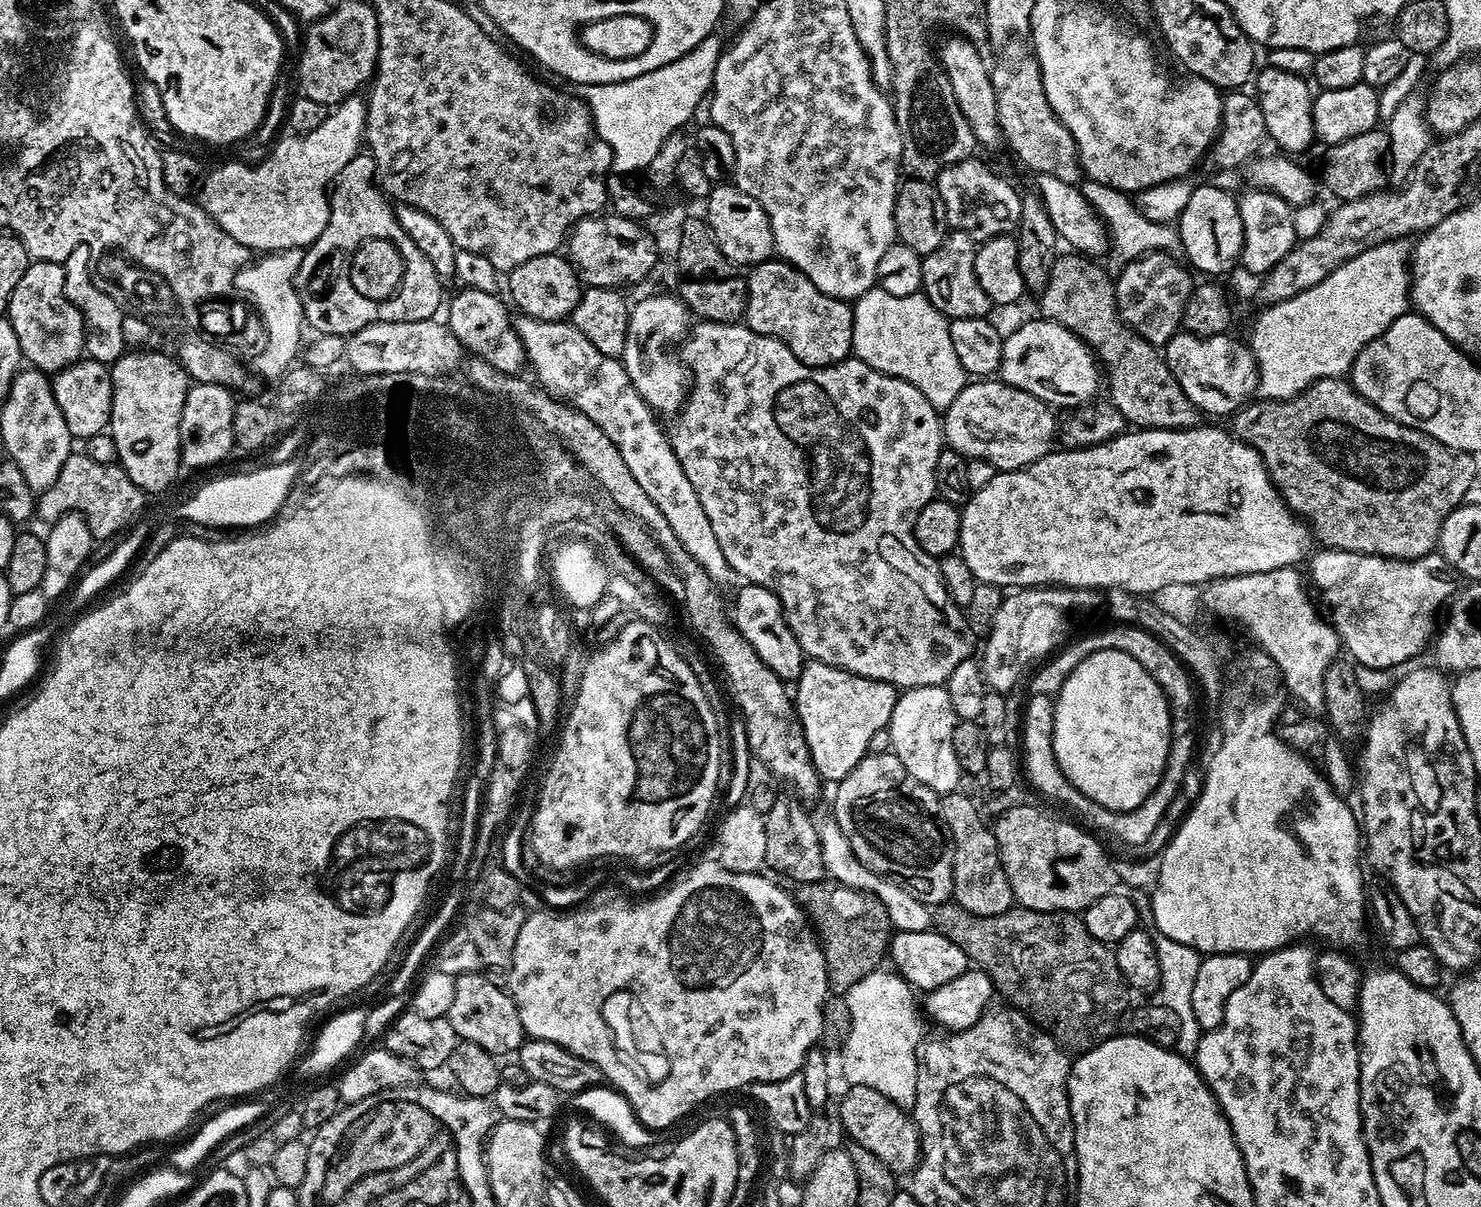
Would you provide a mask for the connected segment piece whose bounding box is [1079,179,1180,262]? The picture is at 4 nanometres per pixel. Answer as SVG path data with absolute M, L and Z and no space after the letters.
M1085 179L1079 185L1079 189L1090 202L1092 211L1103 220L1111 251L1116 251L1121 256L1121 261L1136 260L1148 252L1175 253L1180 248L1179 231L1171 223L1160 223L1146 218L1129 193L1119 192L1117 188L1111 188L1090 179Z

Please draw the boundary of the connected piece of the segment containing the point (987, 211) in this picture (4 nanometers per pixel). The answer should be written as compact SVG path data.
M969 158L946 165L935 176L938 194L942 194L942 206L946 206L949 229L974 233L983 242L995 236L1015 233L1022 214L1021 193L1008 180L1003 180L992 168L987 168L977 158Z

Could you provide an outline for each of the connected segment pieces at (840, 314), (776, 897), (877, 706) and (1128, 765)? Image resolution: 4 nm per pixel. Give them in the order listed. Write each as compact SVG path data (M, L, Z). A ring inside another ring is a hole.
M779 258L751 265L746 279L748 297L742 320L750 330L780 340L811 368L828 368L831 364L841 364L849 359L854 330L849 301L822 294L822 290L818 290L806 274Z
M703 863L690 869L684 877L673 879L663 890L647 898L629 898L627 895L619 894L620 896L608 896L605 900L593 899L571 910L529 911L518 932L513 964L508 969L506 988L518 1010L518 1018L522 1018L525 1033L533 1040L558 1042L558 1046L570 1050L570 1054L576 1054L586 1062L594 1062L594 1066L602 1070L604 1080L628 1099L628 1104L636 1117L647 1128L653 1130L670 1127L675 1120L682 1119L691 1108L698 1107L703 1100L708 1100L719 1092L732 1092L735 1088L747 1089L754 1084L790 1078L790 1074L800 1071L806 1054L817 1047L819 1040L816 1039L824 1032L824 1003L830 999L826 958L804 909L796 902L795 895L791 891L779 888L775 884L775 879L767 880L759 871L736 873L734 870L724 869L722 865ZM616 991L628 991L635 996L639 1011L644 1011L645 1018L652 1023L653 1030L660 1035L660 1040L664 1043L662 1051L669 1058L669 1074L660 1083L649 1083L632 1064L627 1064L628 1060L622 1058L621 1051L616 1048L606 1015L608 999Z
M809 659L805 663L799 680L794 684L794 703L796 717L800 719L800 728L804 731L806 746L810 750L810 758L821 781L838 782L846 778L846 774L850 774L850 770L854 770L854 766L858 766L858 762L862 762L869 755L870 738L874 738L878 730L887 728L894 714L897 695L898 690L892 684L850 674L821 660Z
M1098 650L1078 662L1054 696L1054 703L1054 758L1058 758L1062 774L1098 806L1115 812L1137 808L1146 794L1158 786L1170 750L1170 710L1158 682L1130 654L1122 650Z

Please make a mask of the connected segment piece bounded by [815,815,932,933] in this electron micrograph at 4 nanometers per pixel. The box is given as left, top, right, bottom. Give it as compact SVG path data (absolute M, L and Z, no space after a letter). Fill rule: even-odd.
M824 816L815 821L816 832L819 834L819 842L822 846L823 864L825 873L839 886L848 889L858 889L860 892L868 892L877 897L886 908L889 925L899 932L918 933L929 931L932 924L931 909L924 903L918 902L916 898L907 894L893 880L878 875L870 870L851 849L849 840L838 826L835 817Z

